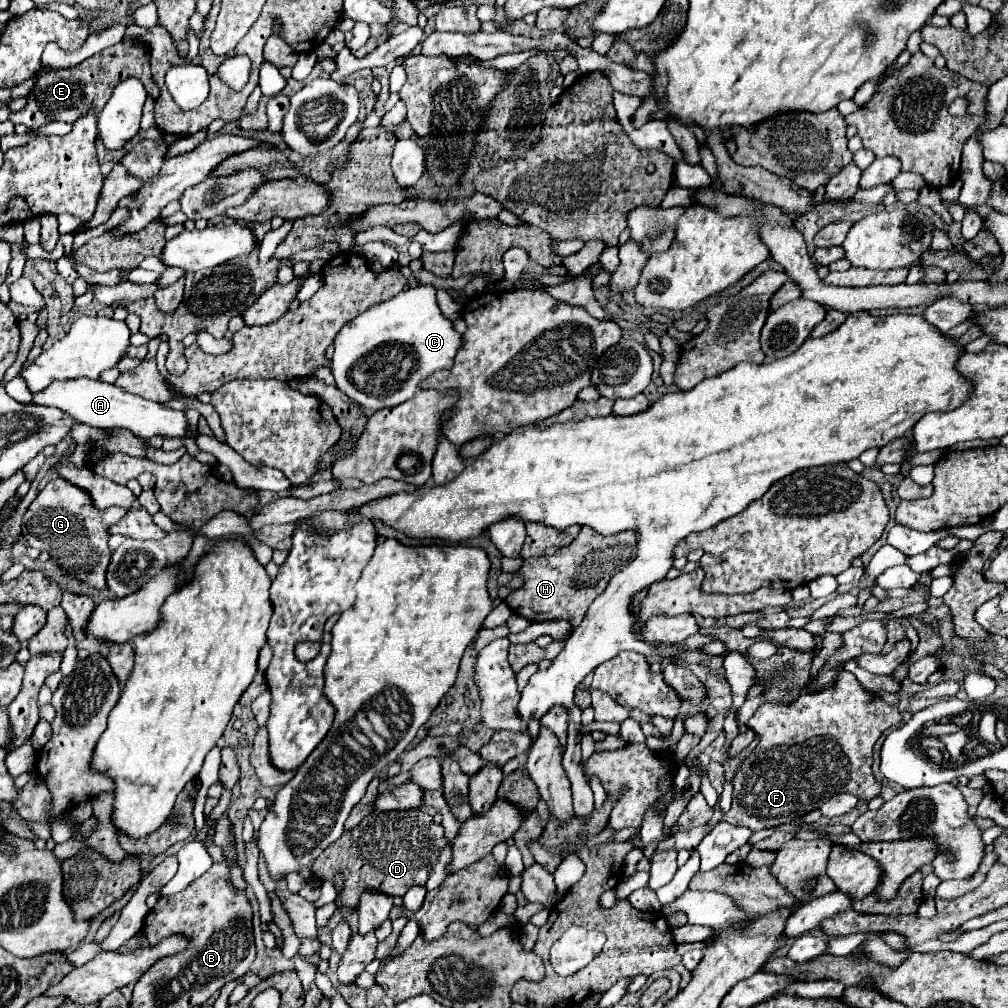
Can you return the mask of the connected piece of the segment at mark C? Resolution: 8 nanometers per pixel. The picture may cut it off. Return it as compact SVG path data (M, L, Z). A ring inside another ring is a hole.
M419 284L415 288L405 288L397 296L381 304L373 304L373 308L357 314L353 320L349 320L349 324L341 328L341 332L337 332L333 346L335 352L331 360L331 372L335 376L337 388L355 400L367 414L373 414L381 408L391 408L413 398L421 390L421 382L433 372L449 370L457 350L463 346L463 336L455 332L453 322L441 314L435 288L431 284ZM385 344L397 346L397 358L391 364L399 364L401 370L383 386L375 386L371 384L373 372L379 372L385 366L361 366L369 364L361 358Z

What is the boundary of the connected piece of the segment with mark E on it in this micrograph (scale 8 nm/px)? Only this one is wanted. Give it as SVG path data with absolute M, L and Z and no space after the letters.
M119 42L85 62L69 68L69 70L51 70L51 72L41 72L41 78L33 86L33 92L27 98L27 106L19 112L11 112L9 120L13 124L25 124L27 128L39 128L41 124L49 124L53 120L61 122L75 122L79 116L83 116L89 108L101 110L113 88L123 82L125 78L135 76L143 82L147 94L153 98L159 96L157 84L151 80L151 70L149 70L149 48L143 42Z

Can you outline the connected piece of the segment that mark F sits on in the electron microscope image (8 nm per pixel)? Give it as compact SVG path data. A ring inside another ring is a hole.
M845 670L837 674L837 680L831 686L799 696L799 700L789 706L769 702L759 706L759 710L747 722L747 728L757 732L761 742L755 752L743 760L739 772L735 774L733 804L723 820L733 826L747 826L753 832L759 832L773 826L793 824L807 812L821 808L833 794L839 792L849 792L865 800L879 796L881 784L871 774L873 744L885 730L897 726L899 720L901 712L897 706L889 706L885 700L865 692L855 674Z

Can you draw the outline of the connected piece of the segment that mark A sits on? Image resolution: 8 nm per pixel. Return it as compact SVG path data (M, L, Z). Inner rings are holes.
M85 378L53 380L53 384L49 384L49 388L45 388L45 392L33 394L33 404L55 406L55 408L67 412L69 416L73 416L75 420L89 424L89 426L127 428L135 436L143 436L147 440L155 434L169 436L169 438L173 438L173 436L185 438L185 430L187 430L187 420L185 420L183 412L163 408L161 404L149 402L141 396L127 394L125 390L117 388L115 384L107 384L101 380L85 380Z

